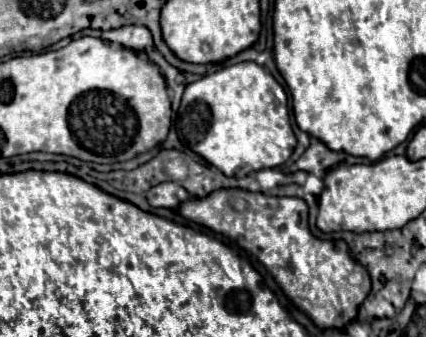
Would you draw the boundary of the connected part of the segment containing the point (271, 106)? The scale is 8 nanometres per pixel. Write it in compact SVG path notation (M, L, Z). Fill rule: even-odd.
M256 62L232 64L188 84L178 114L180 136L226 176L242 178L262 168L280 166L296 148L288 96L276 78Z

